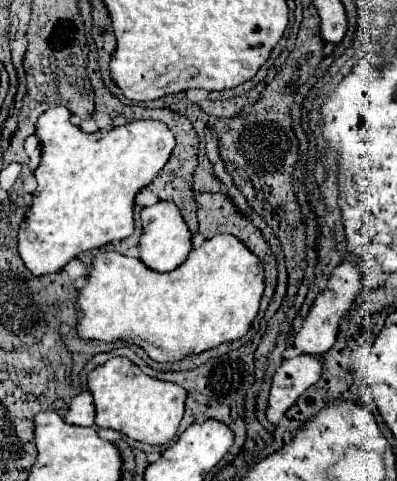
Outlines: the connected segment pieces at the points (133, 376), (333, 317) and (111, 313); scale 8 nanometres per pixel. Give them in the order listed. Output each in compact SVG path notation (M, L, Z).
M114 357L88 375L88 389L94 395L98 427L116 429L126 437L148 445L162 445L174 439L186 401L186 389L178 383L154 379L142 373L128 357Z
M346 261L346 263L338 265L334 269L326 289L316 297L316 301L314 301L314 305L312 305L312 309L310 309L304 325L302 325L302 329L294 337L294 345L298 349L302 349L302 353L312 353L312 355L326 353L334 345L334 341L338 337L338 331L340 331L340 323L346 317L346 313L350 311L352 303L358 299L362 287L364 287L364 283L362 283L362 269L360 269L358 263Z
M220 233L206 239L204 245L194 249L182 267L170 273L152 271L138 257L128 257L116 251L98 253L90 265L88 283L78 293L84 319L78 321L78 335L98 341L128 341L144 347L144 351L160 363L180 361L182 357L202 353L226 341L244 337L260 311L260 299L266 289L264 263L240 241L236 235Z

